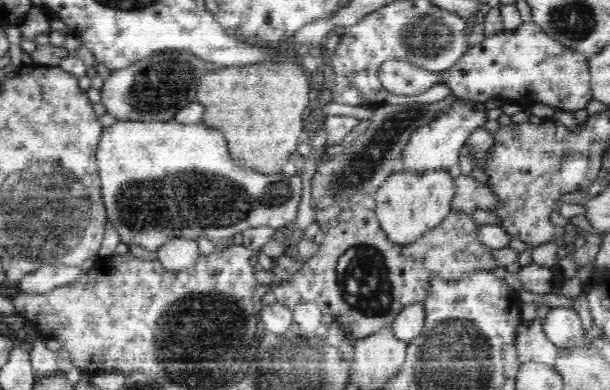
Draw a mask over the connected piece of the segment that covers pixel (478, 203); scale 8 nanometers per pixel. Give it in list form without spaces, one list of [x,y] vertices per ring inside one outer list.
[[[459,175],[454,178],[456,186],[452,200],[453,211],[473,213],[475,210],[493,211],[499,206],[499,197],[493,191],[475,179],[475,177]]]

